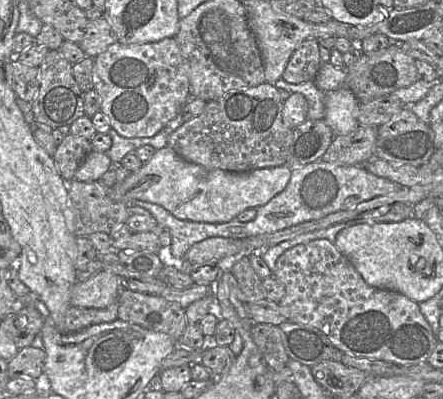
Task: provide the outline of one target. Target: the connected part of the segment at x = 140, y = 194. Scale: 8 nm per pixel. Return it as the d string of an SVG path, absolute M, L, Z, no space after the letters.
M167 145L156 150L150 160L124 181L110 187L109 196L128 204L132 200L155 203L182 220L225 223L248 208L265 205L282 192L290 180L291 170L286 164L242 173L207 168L183 159Z

